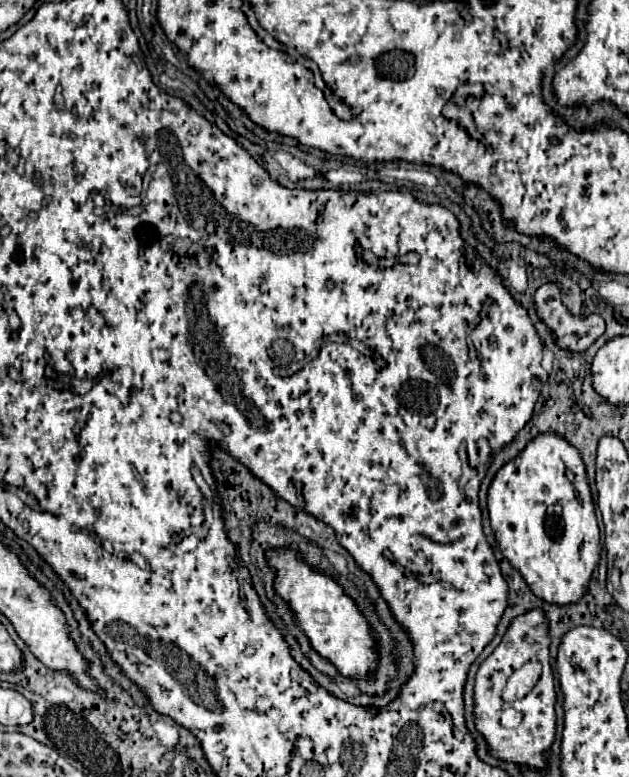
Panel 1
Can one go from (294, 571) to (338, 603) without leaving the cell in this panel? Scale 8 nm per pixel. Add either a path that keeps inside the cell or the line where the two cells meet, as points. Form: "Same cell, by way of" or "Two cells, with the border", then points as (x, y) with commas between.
Same cell, by way of (315, 584)

